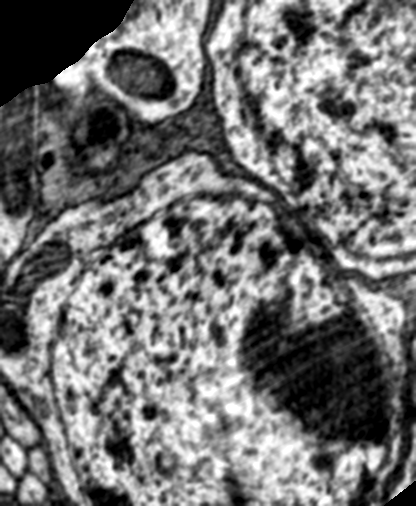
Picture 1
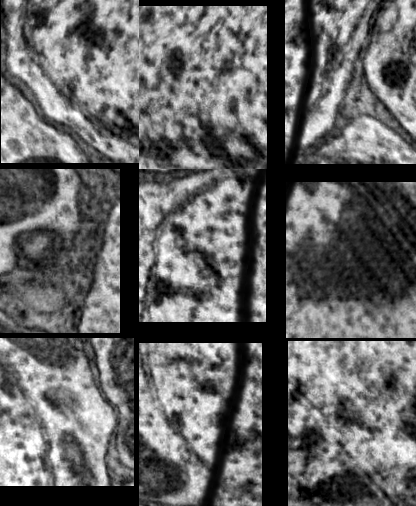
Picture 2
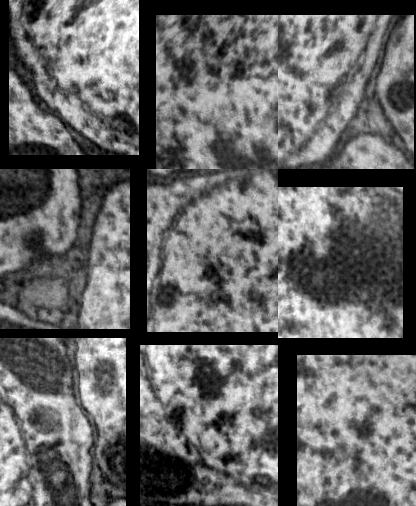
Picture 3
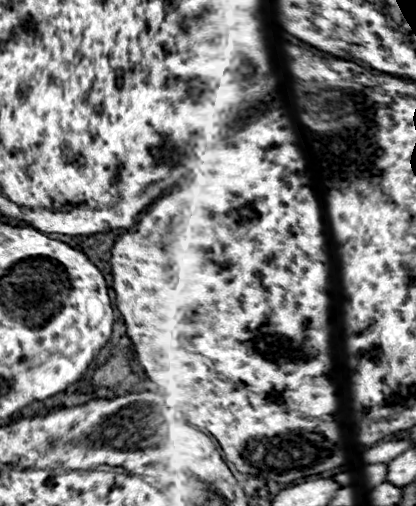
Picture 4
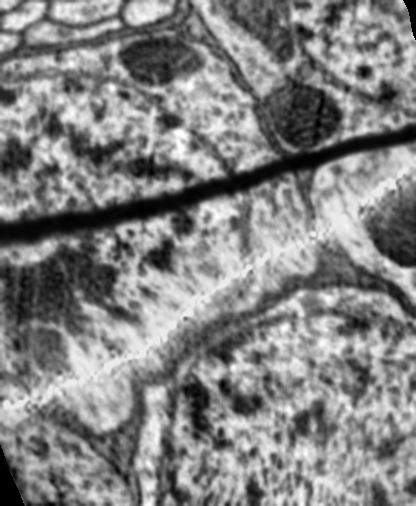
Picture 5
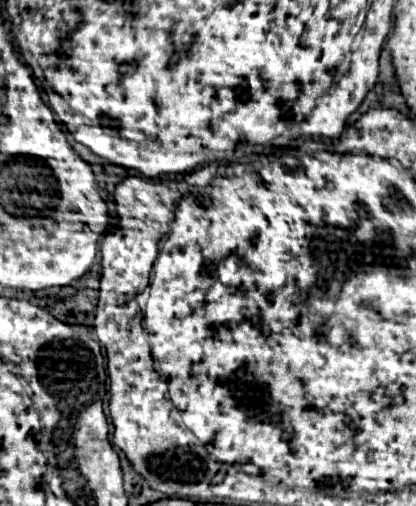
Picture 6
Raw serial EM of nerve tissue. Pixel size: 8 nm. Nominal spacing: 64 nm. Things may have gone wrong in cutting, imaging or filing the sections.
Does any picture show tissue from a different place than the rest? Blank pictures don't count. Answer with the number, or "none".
none

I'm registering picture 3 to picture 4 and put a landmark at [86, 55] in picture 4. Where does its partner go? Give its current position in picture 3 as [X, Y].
[192, 23]

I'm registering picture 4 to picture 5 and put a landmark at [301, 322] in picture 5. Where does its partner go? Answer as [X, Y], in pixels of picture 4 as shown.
[121, 192]

